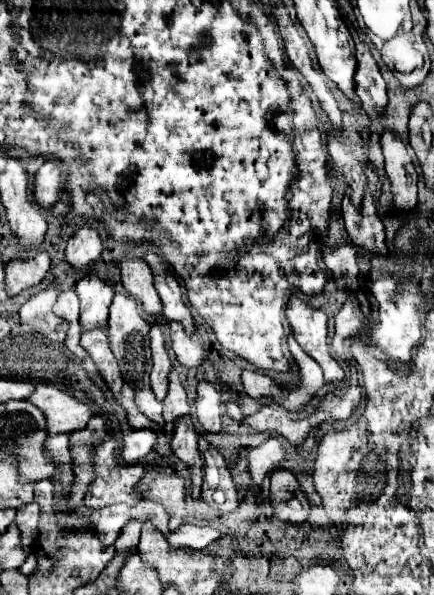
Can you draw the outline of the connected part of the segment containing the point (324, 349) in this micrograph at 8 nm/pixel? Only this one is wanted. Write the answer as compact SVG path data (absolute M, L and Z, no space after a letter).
M292 297L286 311L290 329L298 345L312 357L324 371L326 383L340 383L344 379L342 367L328 351L328 317L322 309L312 309L300 297Z

